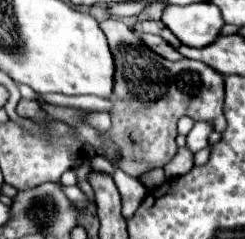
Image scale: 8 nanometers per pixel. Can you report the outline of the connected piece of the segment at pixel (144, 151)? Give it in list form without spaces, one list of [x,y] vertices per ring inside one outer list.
[[[106,19],[100,27],[108,37],[116,61],[116,87],[114,97],[110,97],[114,101],[112,129],[108,131],[108,137],[116,141],[122,153],[120,167],[124,173],[134,177],[142,165],[164,167],[177,152],[176,121],[182,115],[188,115],[194,121],[214,121],[216,131],[226,129],[224,75],[200,61],[168,61],[150,53],[122,21]]]

